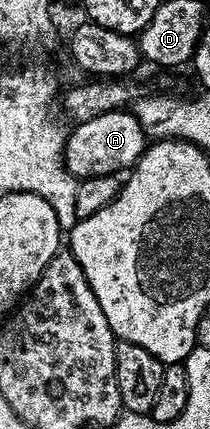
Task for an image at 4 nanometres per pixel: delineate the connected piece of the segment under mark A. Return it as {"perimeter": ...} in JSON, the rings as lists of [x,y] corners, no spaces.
{"perimeter":[[[120,110],[101,114],[101,118],[89,118],[84,124],[75,124],[63,147],[63,160],[79,180],[88,180],[90,176],[114,176],[122,173],[122,168],[134,169],[143,156],[144,147],[143,127],[134,111]]]}

